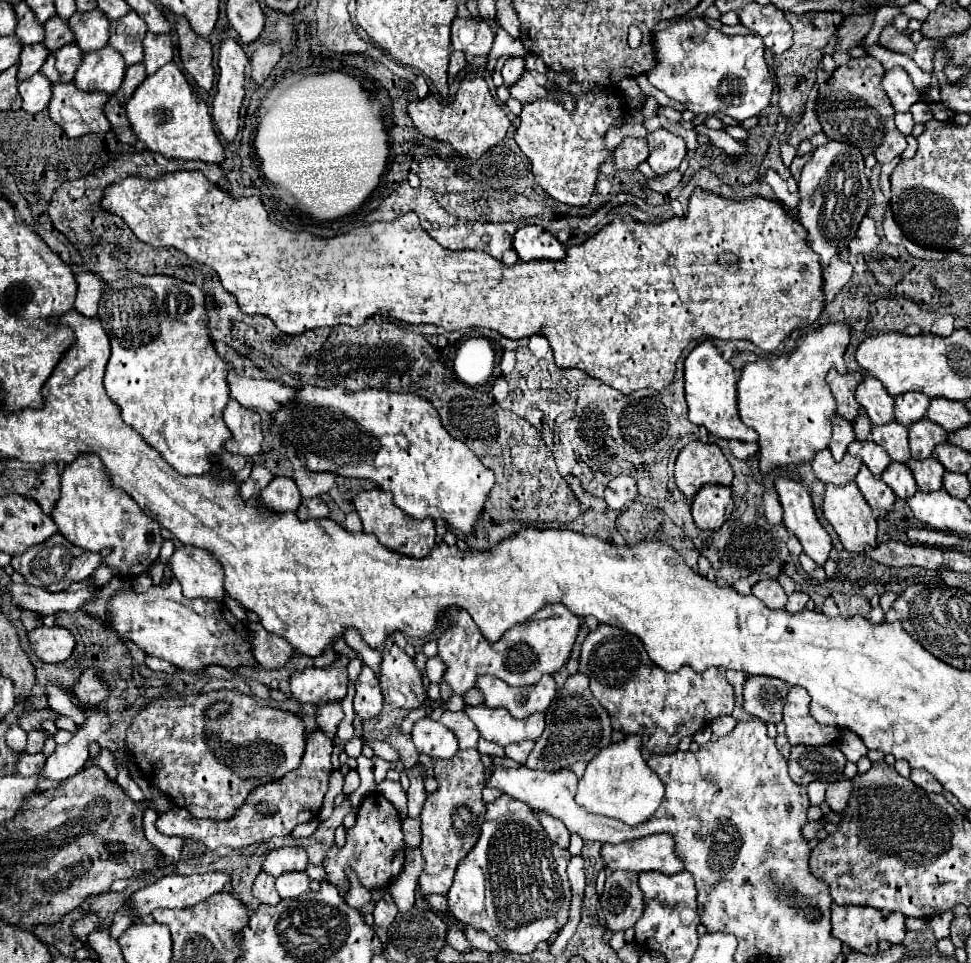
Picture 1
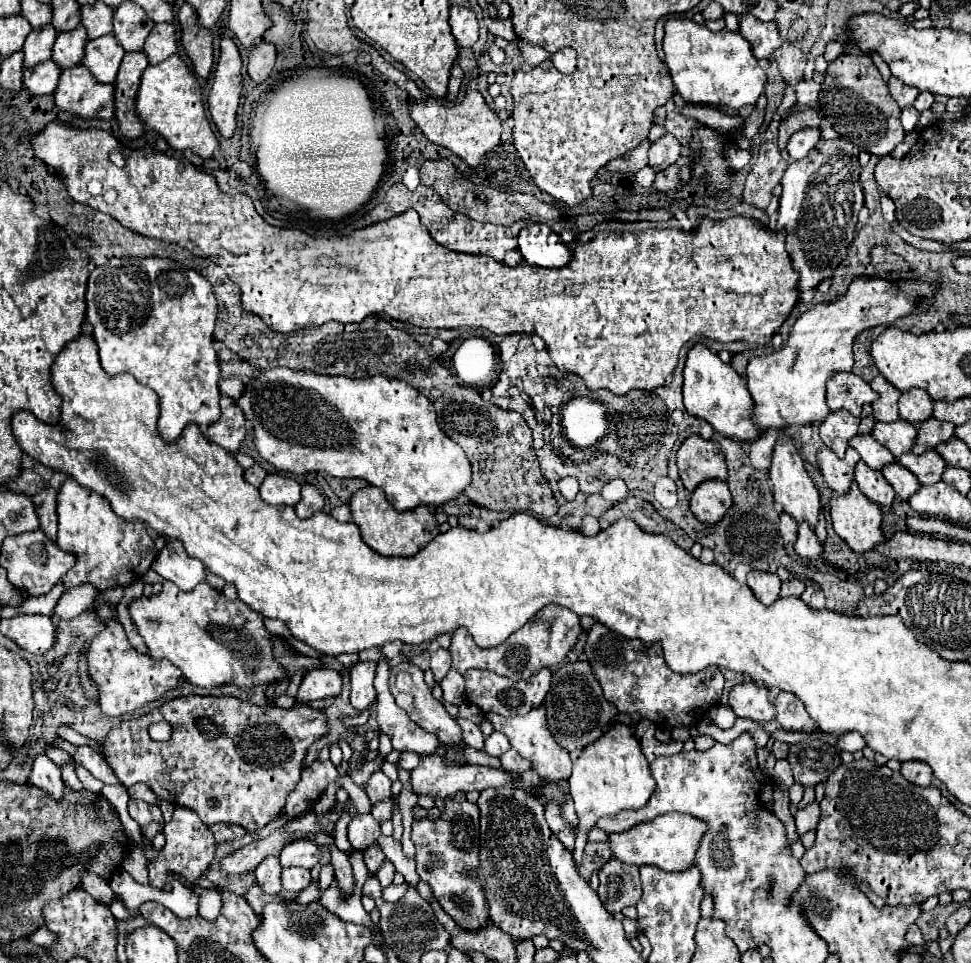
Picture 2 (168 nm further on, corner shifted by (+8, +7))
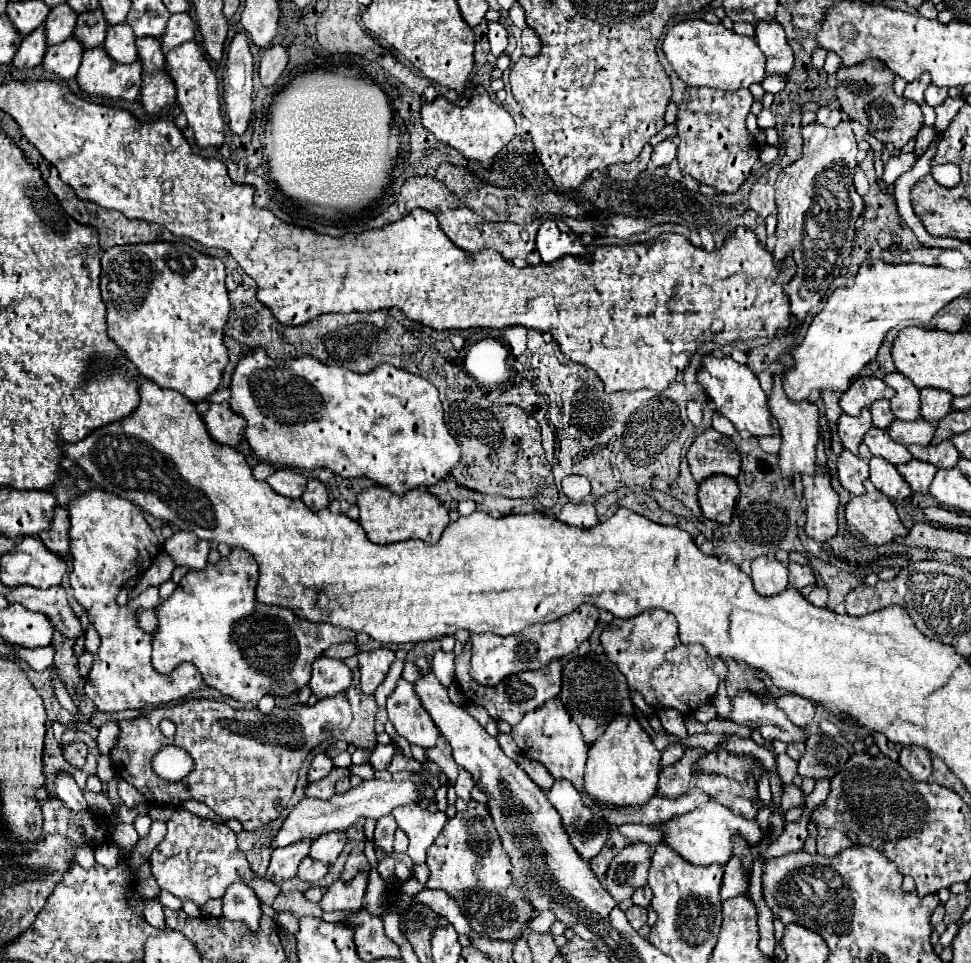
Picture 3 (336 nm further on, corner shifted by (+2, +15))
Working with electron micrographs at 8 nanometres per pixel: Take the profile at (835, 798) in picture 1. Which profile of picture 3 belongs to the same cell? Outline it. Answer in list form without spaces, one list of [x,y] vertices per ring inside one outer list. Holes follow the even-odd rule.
[[[819,780],[815,784],[815,790],[807,796],[807,804],[813,804],[813,806],[819,806],[821,802],[825,802],[829,794],[829,780]]]

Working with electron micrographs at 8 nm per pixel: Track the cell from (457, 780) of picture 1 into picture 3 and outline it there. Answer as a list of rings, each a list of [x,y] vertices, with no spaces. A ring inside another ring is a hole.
[[[471,800],[467,814],[457,814],[445,822],[439,840],[435,840],[427,850],[427,866],[431,876],[425,886],[445,890],[453,896],[471,928],[487,938],[517,940],[535,916],[523,890],[513,884],[511,858],[501,846],[501,838],[493,826],[487,804]]]

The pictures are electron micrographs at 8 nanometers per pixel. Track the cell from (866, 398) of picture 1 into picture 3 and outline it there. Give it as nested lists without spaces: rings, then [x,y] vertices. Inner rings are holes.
[[[891,372],[885,378],[885,384],[891,386],[897,394],[895,398],[891,398],[891,408],[893,414],[899,420],[919,420],[921,412],[919,412],[919,390],[915,388],[915,384],[905,378],[899,372]]]

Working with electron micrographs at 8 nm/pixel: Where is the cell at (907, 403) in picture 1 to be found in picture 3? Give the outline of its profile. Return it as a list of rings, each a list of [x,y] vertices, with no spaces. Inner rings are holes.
[[[925,388],[921,390],[921,416],[927,422],[937,424],[941,418],[945,418],[951,412],[951,402],[953,402],[953,394]]]

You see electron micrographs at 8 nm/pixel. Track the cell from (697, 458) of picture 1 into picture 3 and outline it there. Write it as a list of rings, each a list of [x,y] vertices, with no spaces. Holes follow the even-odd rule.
[[[709,428],[695,438],[687,452],[691,474],[697,482],[713,474],[737,478],[741,472],[741,456],[729,436]]]

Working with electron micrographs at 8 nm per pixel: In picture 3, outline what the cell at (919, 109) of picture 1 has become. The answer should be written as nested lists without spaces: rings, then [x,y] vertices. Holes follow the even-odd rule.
[[[931,84],[931,86],[925,90],[925,102],[935,108],[935,106],[939,106],[939,104],[947,98],[947,92],[949,92],[947,88],[937,88],[937,86]]]

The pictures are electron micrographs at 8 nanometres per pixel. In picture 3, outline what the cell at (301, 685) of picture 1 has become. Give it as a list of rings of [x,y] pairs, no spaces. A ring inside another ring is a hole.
[[[319,656],[313,662],[313,676],[309,682],[311,692],[321,700],[345,692],[351,686],[351,670],[343,660]]]

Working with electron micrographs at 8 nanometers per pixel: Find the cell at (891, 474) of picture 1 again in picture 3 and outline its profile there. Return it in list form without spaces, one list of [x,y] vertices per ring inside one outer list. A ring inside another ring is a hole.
[[[911,460],[907,464],[897,466],[897,470],[909,482],[909,486],[915,494],[917,492],[927,492],[933,478],[935,478],[935,472],[937,472],[937,468],[933,464],[923,462],[923,460]]]

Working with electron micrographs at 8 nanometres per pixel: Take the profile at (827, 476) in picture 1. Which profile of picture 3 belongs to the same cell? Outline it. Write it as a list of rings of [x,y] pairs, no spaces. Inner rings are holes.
[[[865,444],[859,446],[857,454],[853,454],[849,450],[843,450],[843,454],[839,456],[839,462],[837,462],[839,482],[853,496],[865,494],[863,480],[869,476],[869,460],[871,460],[871,452]]]

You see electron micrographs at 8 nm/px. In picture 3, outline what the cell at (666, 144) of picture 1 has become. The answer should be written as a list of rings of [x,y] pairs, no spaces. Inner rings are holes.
[[[663,140],[653,148],[651,162],[655,166],[669,166],[675,160],[675,154],[677,154],[677,146],[673,144],[673,140]]]

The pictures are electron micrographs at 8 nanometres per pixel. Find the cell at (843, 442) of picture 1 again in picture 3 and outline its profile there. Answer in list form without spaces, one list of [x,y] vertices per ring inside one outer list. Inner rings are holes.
[[[863,408],[859,416],[847,416],[847,414],[841,414],[839,418],[839,436],[841,436],[841,442],[847,450],[851,452],[857,452],[865,432],[871,428],[871,412],[869,408]]]

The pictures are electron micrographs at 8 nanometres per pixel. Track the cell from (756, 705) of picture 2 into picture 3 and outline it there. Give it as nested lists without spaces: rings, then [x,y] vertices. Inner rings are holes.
[[[741,692],[731,700],[729,720],[757,730],[765,740],[783,740],[791,744],[803,742],[807,738],[803,728],[791,724],[789,718],[779,708],[775,708],[773,698],[763,702],[757,694],[751,692]]]

